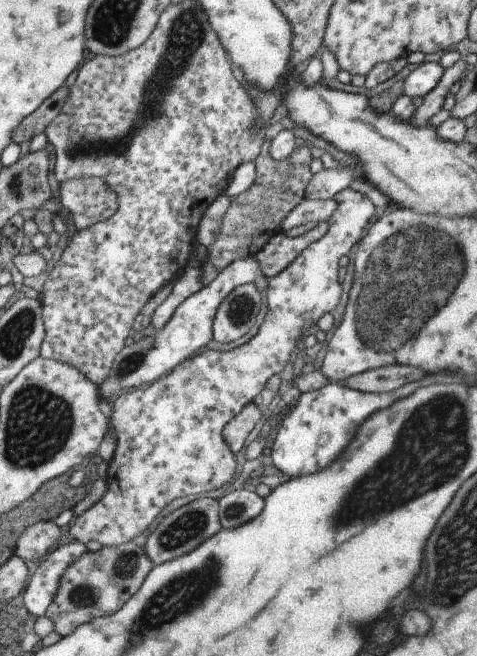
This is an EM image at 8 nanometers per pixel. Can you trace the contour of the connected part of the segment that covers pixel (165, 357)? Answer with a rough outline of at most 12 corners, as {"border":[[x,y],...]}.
{"border":[[261,262],[231,263],[165,328],[127,345],[100,398],[151,384],[214,340],[214,320]]}

